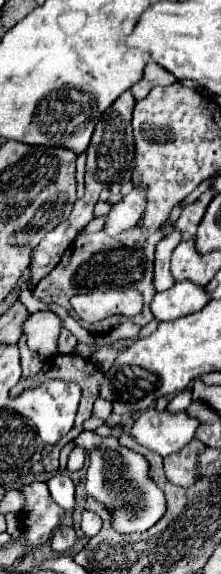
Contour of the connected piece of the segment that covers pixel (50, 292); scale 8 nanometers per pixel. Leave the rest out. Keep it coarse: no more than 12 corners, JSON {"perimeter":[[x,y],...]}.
{"perimeter":[[162,228],[80,234],[32,290],[68,302],[94,288],[132,286],[152,320],[154,250]]}

